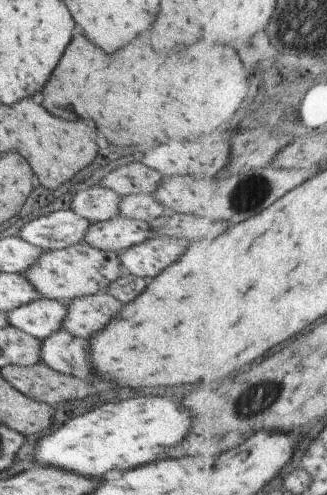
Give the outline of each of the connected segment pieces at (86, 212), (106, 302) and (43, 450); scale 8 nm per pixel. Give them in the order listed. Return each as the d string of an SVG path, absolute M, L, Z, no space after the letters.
M96 184L78 192L68 208L93 225L120 216L121 200L122 197L117 192Z
M102 292L71 300L67 307L63 328L72 336L90 339L120 314L124 303L109 292Z
M138 396L120 402L110 402L94 408L92 411L70 418L64 425L52 428L38 435L35 460L38 465L58 467L70 472L80 473L87 477L104 479L104 474L110 470L130 470L138 464L158 460L160 454L166 454L170 448L180 444L192 426L192 414L188 408L180 406L168 396Z

